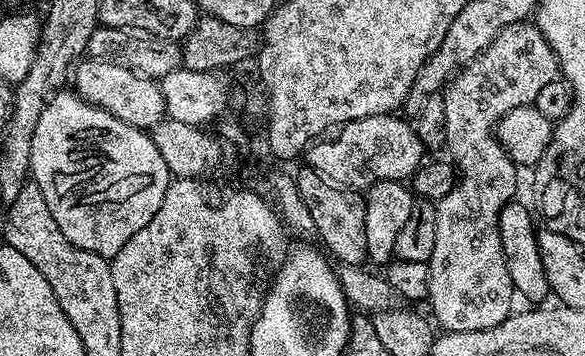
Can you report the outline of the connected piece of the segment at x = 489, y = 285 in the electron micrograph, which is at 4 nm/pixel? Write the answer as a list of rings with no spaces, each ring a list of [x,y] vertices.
[[[524,20],[503,27],[503,31],[499,31],[499,35],[491,39],[488,47],[464,66],[444,90],[445,149],[450,153],[448,156],[460,180],[454,184],[451,191],[447,191],[447,195],[443,195],[441,201],[436,202],[435,251],[431,251],[431,259],[427,263],[429,266],[427,305],[433,308],[432,320],[437,325],[441,324],[440,328],[444,332],[462,333],[499,327],[499,323],[503,323],[514,312],[515,290],[503,255],[503,243],[499,235],[499,215],[505,204],[518,196],[519,169],[498,141],[495,130],[503,115],[515,111],[515,107],[534,104],[543,87],[558,80],[558,77],[557,54],[553,52],[544,35],[538,31],[536,24]]]

